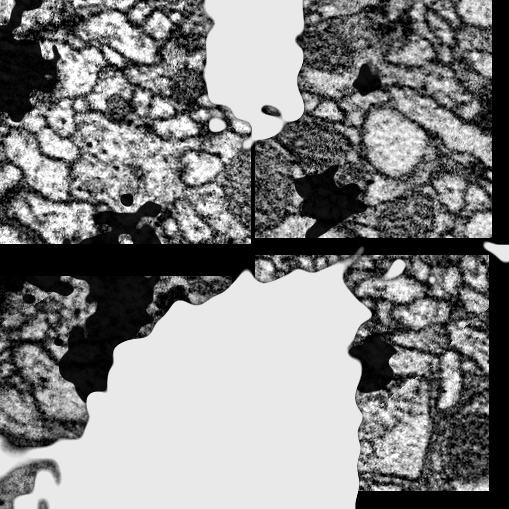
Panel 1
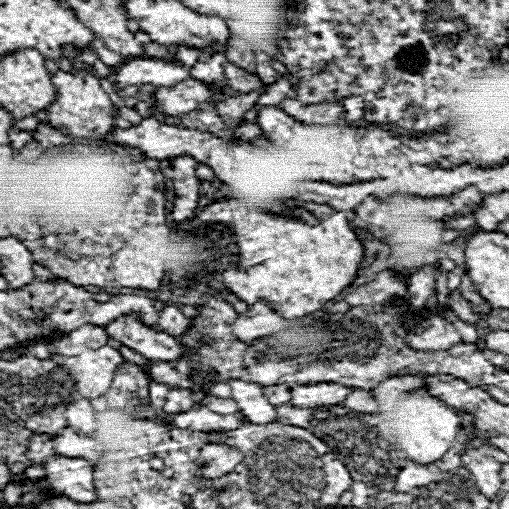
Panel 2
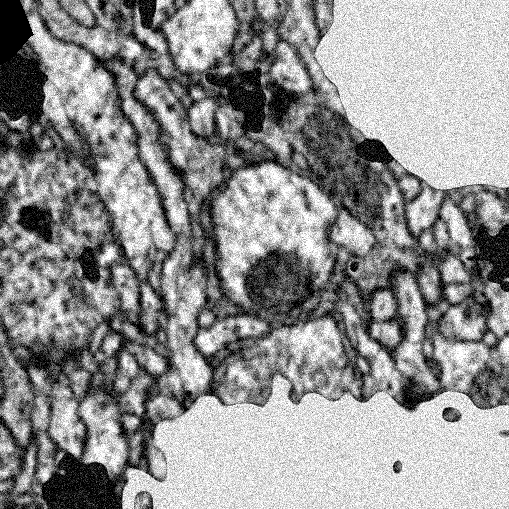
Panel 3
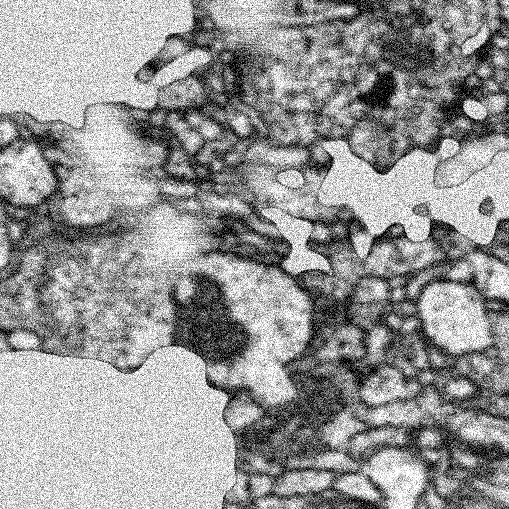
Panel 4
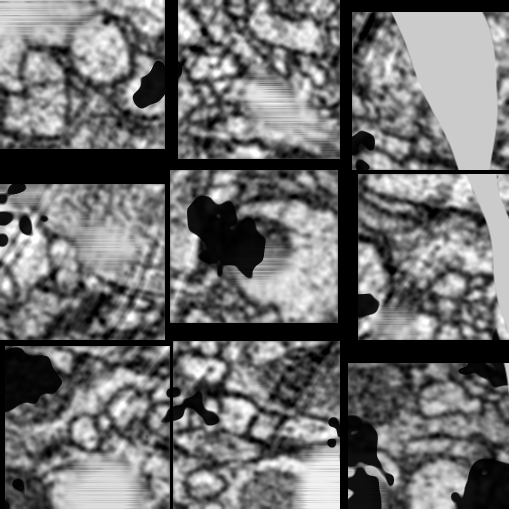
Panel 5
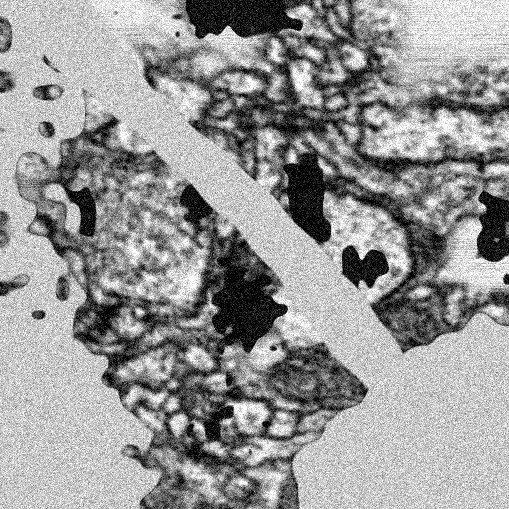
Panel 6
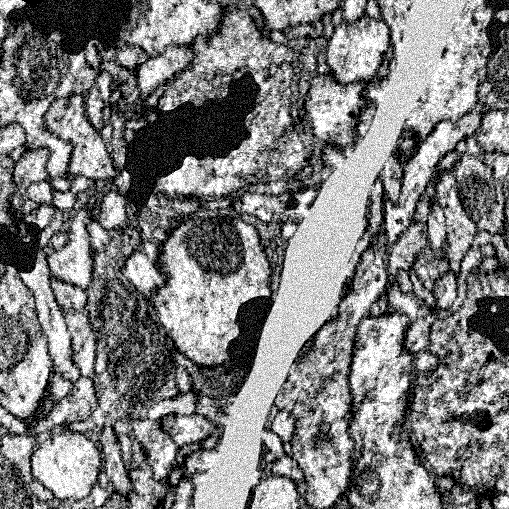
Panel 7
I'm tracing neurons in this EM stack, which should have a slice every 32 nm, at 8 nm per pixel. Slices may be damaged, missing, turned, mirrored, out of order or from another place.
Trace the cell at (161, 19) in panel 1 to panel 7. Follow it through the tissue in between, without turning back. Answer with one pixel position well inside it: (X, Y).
(112, 210)

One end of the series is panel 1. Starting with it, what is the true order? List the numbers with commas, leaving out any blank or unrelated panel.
1, 2, 3, 4, 5, 6, 7

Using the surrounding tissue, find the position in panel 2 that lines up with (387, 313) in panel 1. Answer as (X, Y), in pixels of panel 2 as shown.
(155, 96)

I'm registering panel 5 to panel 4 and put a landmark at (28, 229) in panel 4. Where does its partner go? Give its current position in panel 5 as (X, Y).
(88, 105)

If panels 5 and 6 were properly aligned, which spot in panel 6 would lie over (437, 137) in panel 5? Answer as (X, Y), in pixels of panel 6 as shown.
(442, 78)

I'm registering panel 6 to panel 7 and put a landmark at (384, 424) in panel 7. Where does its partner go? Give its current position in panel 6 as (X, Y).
(484, 129)

